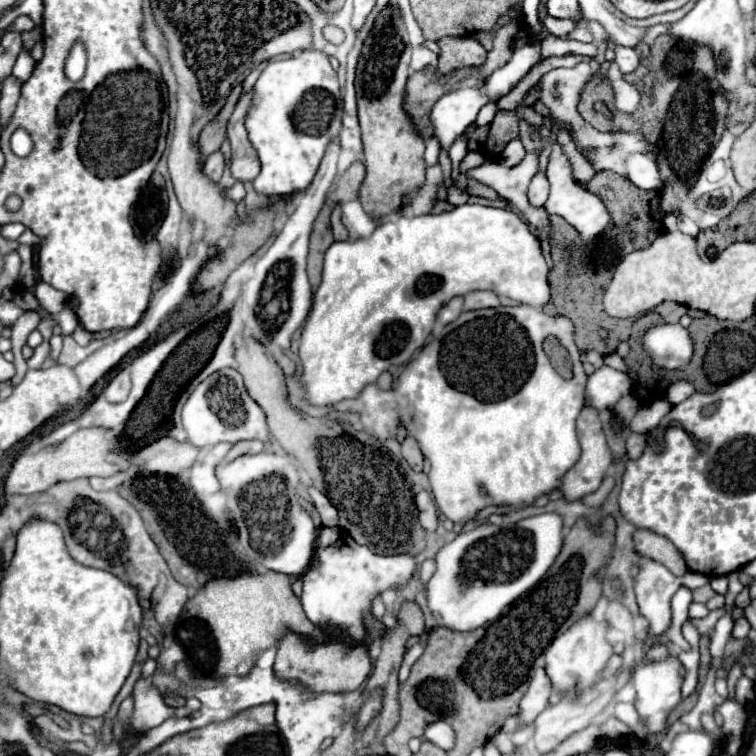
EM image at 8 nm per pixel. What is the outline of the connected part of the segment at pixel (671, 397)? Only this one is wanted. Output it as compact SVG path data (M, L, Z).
M679 380L679 382L671 384L671 388L667 390L667 402L679 404L679 402L687 400L687 398L689 398L689 386L691 386L691 384L685 382L685 380Z

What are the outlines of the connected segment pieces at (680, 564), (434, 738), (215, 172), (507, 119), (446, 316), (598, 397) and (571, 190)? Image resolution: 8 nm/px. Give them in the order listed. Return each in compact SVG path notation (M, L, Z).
M637 530L635 532L635 550L641 556L667 566L675 576L683 576L689 570L689 568L685 568L685 560L681 560L681 552L677 552L675 544L655 532Z
M435 720L433 724L427 724L423 738L427 742L433 742L435 746L439 746L443 750L453 748L453 744L455 744L455 732L453 732L453 728L447 722L443 722L443 720Z
M217 150L217 152L213 152L213 154L207 158L207 162L205 162L205 174L207 174L213 182L217 182L217 180L221 178L223 170L225 170L225 156L223 156L221 150Z
M501 110L491 122L487 142L479 146L479 150L487 154L491 160L499 160L501 152L505 150L505 144L515 138L519 138L519 116L515 110Z
M457 296L453 298L451 302L447 302L439 312L437 312L437 320L441 324L451 324L459 314L461 314L461 308L463 308L463 298Z
M601 366L587 378L585 404L603 412L605 408L613 408L621 396L631 392L631 380L625 372L613 370L609 366Z
M555 144L553 146L553 154L551 154L551 160L549 160L549 166L547 166L547 178L551 182L551 192L549 192L549 198L545 202L545 208L549 214L559 214L563 216L583 238L583 242L589 242L593 240L595 236L599 236L603 232L603 228L607 226L609 222L609 212L605 210L603 202L587 192L583 186L577 184L577 180L571 176L571 166L569 166L569 160L567 156L563 154L561 146Z

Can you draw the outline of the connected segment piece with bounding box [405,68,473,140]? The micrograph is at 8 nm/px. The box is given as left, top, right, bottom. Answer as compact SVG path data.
M471 68L455 70L447 84L439 84L431 70L415 72L413 76L409 76L407 86L405 86L405 112L411 116L411 122L423 140L431 138L431 134L433 134L431 122L429 122L429 112L431 112L433 104L443 94L447 94L449 88L457 80L461 80L463 76L471 76L471 74L473 74Z

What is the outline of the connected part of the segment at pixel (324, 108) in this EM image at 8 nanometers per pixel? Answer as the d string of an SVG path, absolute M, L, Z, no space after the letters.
M303 50L291 58L273 60L255 84L253 108L245 118L249 140L261 160L261 172L253 180L255 190L279 196L305 190L319 168L327 144L341 130L341 116L339 82L327 54Z

